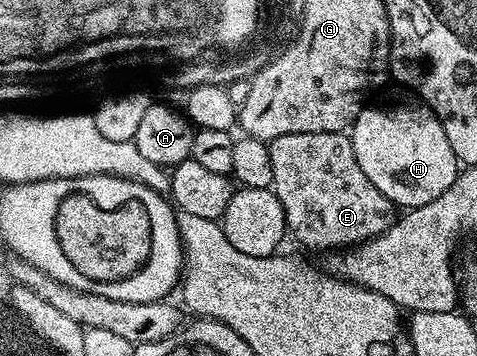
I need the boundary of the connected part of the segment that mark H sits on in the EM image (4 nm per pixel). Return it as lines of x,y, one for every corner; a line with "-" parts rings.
418,105
363,108
348,133
360,171
368,175
370,182
389,201
406,211
424,207
424,203
432,203
432,199
440,199
460,172
459,159
452,151
452,143
448,143
448,135
444,135
438,116
429,108

